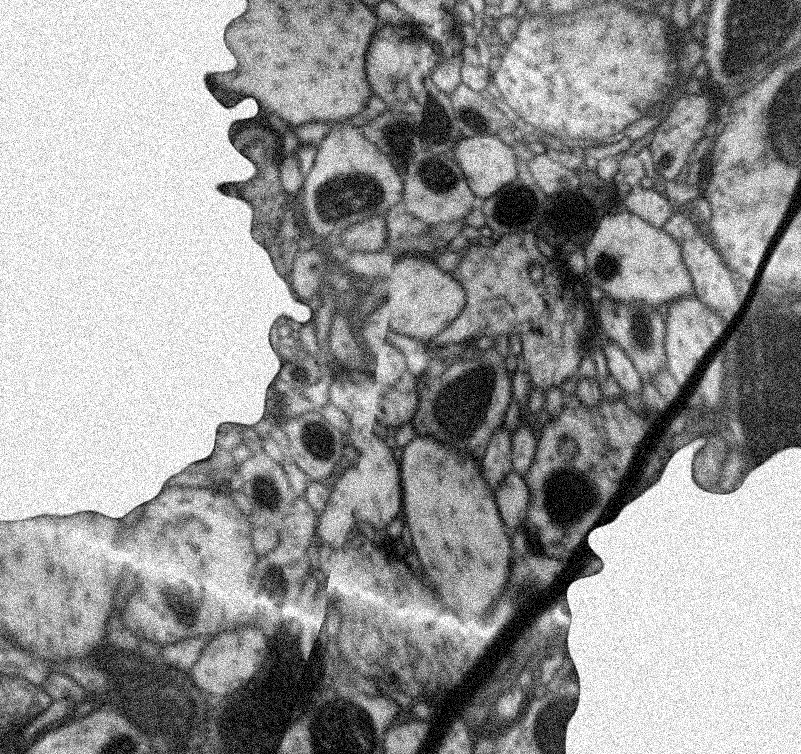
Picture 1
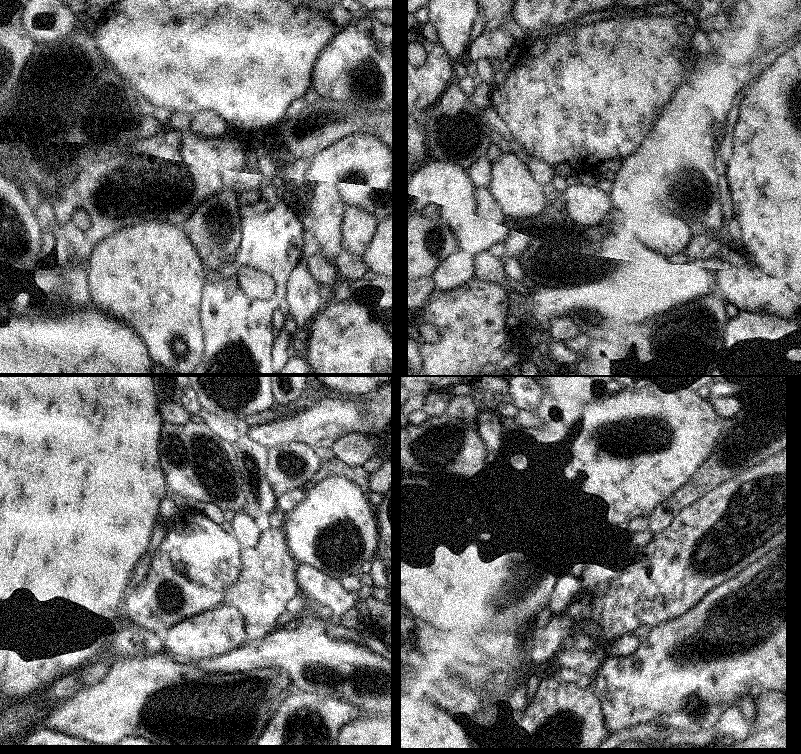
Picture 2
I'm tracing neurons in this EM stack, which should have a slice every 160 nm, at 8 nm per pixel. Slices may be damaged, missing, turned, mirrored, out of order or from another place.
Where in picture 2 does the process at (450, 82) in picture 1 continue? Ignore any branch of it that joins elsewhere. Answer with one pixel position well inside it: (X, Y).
(455, 4)

